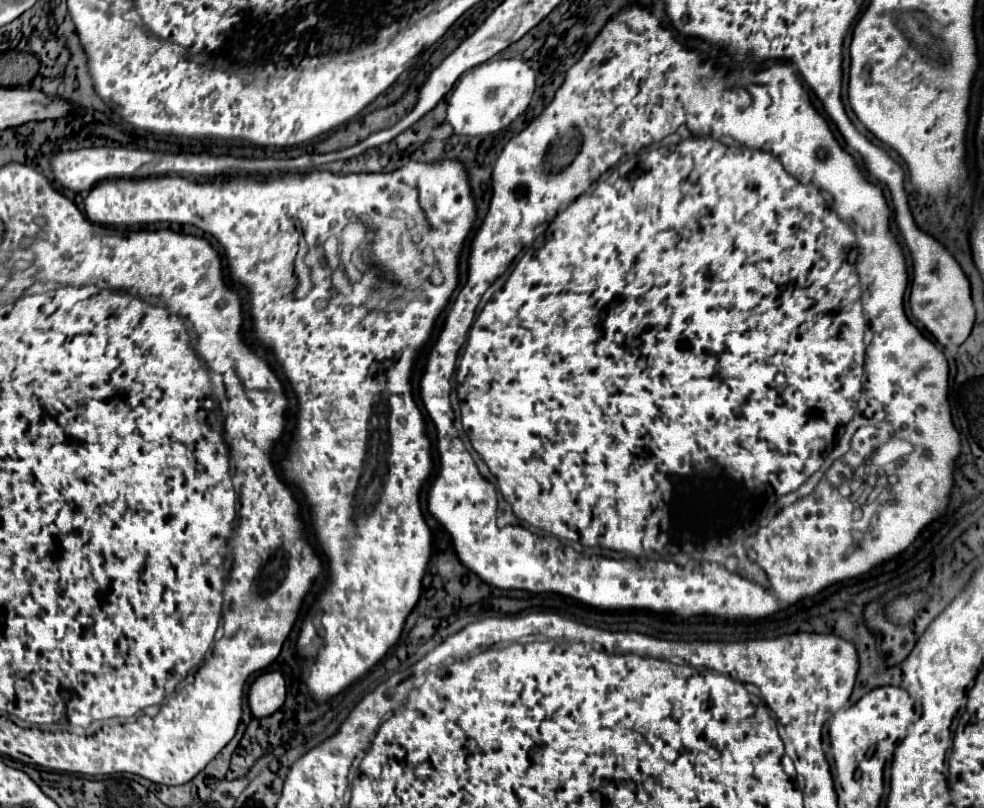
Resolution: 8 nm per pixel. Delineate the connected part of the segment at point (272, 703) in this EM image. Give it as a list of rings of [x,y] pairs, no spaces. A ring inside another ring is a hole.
[[[278,671],[258,675],[248,691],[248,707],[254,717],[268,717],[282,707],[286,699],[286,683]]]

